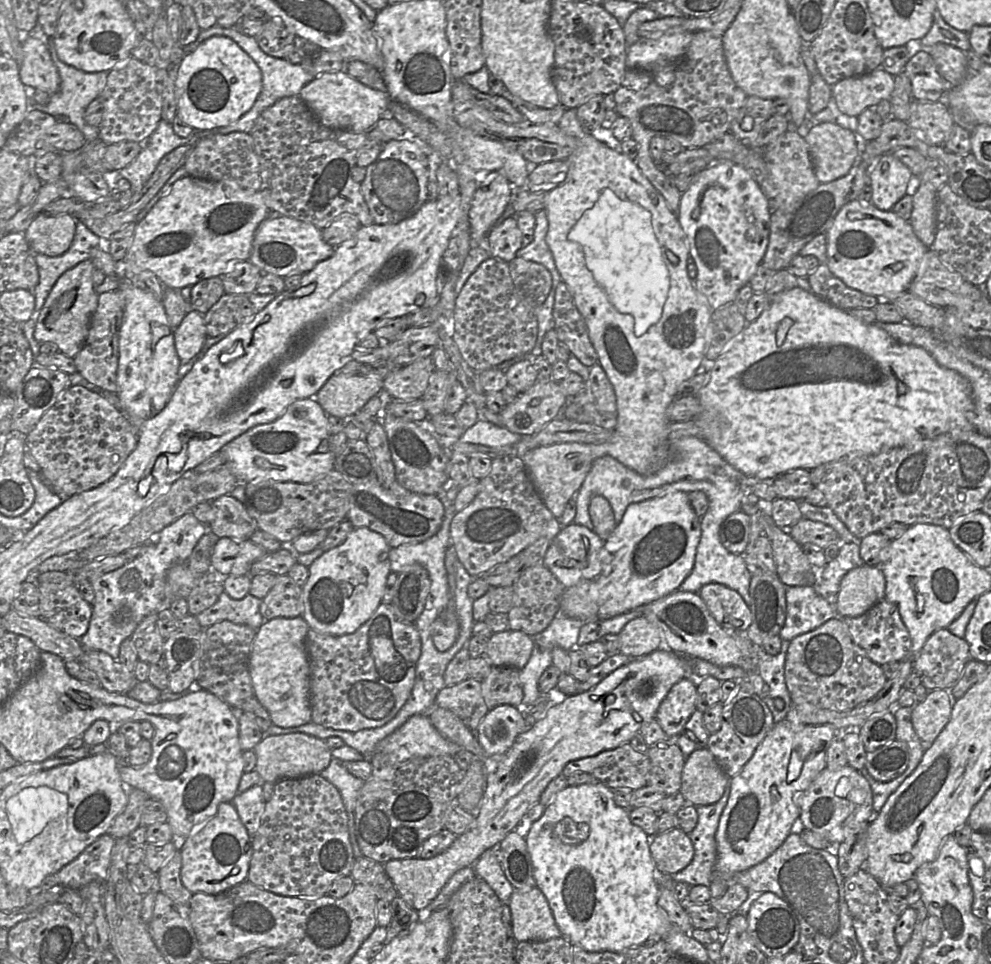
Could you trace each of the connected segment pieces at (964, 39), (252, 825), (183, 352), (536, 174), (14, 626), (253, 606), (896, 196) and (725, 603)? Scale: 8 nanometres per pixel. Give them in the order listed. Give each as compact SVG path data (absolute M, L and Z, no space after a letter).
M937 9L933 12L934 19L928 33L920 39L923 47L929 48L937 43L944 43L956 47L963 52L971 50L969 37L966 32L950 26L940 16Z
M254 785L248 790L237 793L231 803L237 810L239 818L252 838L259 829L261 817L265 809L263 789Z
M193 310L174 330L175 348L182 365L198 355L208 337L204 315Z
M567 160L541 163L527 176L527 190L530 192L549 192L565 181L567 173Z
M11 609L2 620L7 632L29 638L41 652L56 654L64 661L80 661L84 654L78 639L55 629L40 617L22 616Z
M222 592L211 607L195 617L204 629L217 622L228 620L235 624L246 625L258 630L265 621L260 613L261 603L261 599L250 593L243 599L236 600L226 592Z
M881 155L869 170L869 185L872 188L872 204L881 210L892 210L907 193L912 173L893 155Z
M709 583L700 589L698 594L721 627L747 631L752 622L752 613L737 591L723 584Z

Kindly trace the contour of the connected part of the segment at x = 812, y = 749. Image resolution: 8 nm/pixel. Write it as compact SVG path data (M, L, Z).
M784 719L774 724L774 727L772 728L772 730L765 736L765 738L757 746L752 757L742 767L742 769L730 779L729 798L720 816L719 824L718 824L717 831L715 834L716 850L717 850L717 858L716 858L716 863L715 863L715 877L712 880L711 884L709 885L710 893L713 898L722 896L728 888L727 885L725 884L725 881L722 878L724 875L734 874L736 872L746 870L762 862L768 856L770 856L783 843L786 837L790 834L793 823L799 817L800 809L798 806L798 795L800 795L800 793L805 791L810 786L814 778L826 768L826 755L827 755L828 747L831 744L831 742L836 737L839 737L841 734L843 734L843 732L838 731L831 724L806 726L806 727L795 727L791 725L786 719Z

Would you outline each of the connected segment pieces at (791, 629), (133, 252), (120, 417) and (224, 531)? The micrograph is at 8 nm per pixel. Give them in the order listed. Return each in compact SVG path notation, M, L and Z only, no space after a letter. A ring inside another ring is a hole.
M786 586L787 613L781 640L791 641L800 634L815 630L837 617L835 606L820 596L812 586Z
M187 175L176 181L169 194L137 223L134 241L124 262L133 262L154 272L168 288L192 287L201 280L228 273L238 262L249 260L255 233L270 213L261 190L245 189L232 181L211 181Z
M72 385L24 439L27 450L41 467L45 482L66 500L112 478L135 449L138 434L122 410L102 394Z
M223 495L212 501L214 519L208 527L219 538L250 540L258 524L247 512L245 505L231 495Z

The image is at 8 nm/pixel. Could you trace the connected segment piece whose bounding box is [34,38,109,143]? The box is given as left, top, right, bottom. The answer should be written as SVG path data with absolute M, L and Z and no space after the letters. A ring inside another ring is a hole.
M53 38L49 40L47 47L60 75L60 87L56 93L50 95L48 104L40 105L36 102L34 109L53 116L65 115L69 118L69 122L74 124L82 132L86 143L96 140L99 138L99 126L88 125L84 120L84 112L88 105L95 98L99 97L101 91L104 89L109 71L87 73L62 62L57 55Z

